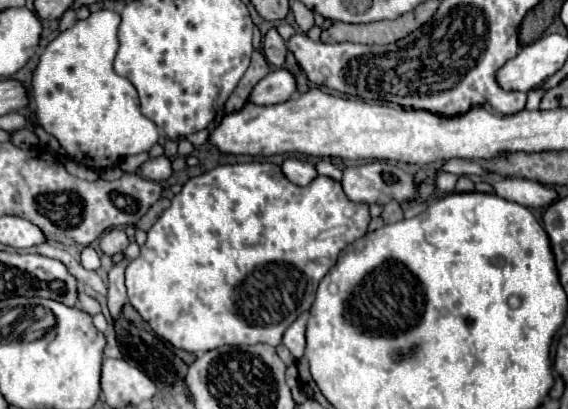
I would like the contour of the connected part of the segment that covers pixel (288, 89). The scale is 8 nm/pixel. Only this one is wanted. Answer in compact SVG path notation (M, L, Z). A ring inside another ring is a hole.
M277 68L269 72L251 92L249 102L259 104L259 106L269 106L269 104L281 104L289 100L297 92L295 78L289 70Z

